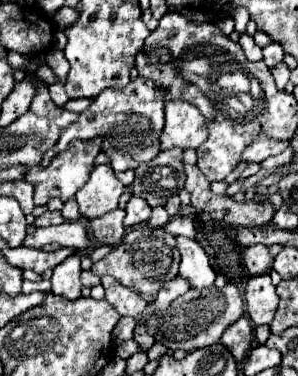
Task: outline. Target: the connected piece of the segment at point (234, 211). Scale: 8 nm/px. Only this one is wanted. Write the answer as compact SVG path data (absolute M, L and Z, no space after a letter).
M185 164L185 174L185 188L191 194L191 206L207 212L213 220L233 226L265 226L271 222L275 214L275 206L271 202L239 204L231 196L215 194L211 190L211 182L201 174L197 166Z

